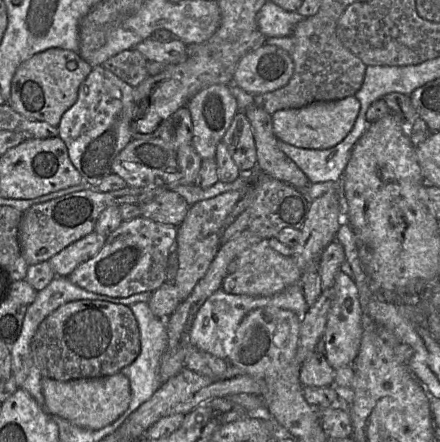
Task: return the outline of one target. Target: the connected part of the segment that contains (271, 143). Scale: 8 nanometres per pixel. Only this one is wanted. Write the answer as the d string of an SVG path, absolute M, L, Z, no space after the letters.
M257 104L249 106L244 113L253 130L257 153L256 168L296 189L305 189L311 182L297 164L278 147L271 115Z

